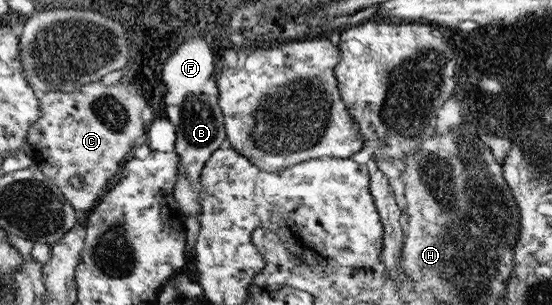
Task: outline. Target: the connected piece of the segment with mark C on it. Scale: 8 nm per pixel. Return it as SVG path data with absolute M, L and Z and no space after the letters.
M99 80L97 82L93 82L77 91L67 92L67 91L51 91L47 94L41 96L41 109L42 114L40 117L40 121L36 123L35 126L29 130L29 137L31 147L27 153L36 161L36 164L42 168L42 170L51 178L57 182L57 185L64 191L66 198L73 203L75 207L77 207L77 211L81 214L84 211L92 211L92 209L97 205L99 199L103 197L103 195L107 194L111 189L109 185L115 181L115 177L117 177L117 173L121 171L121 165L119 163L123 163L127 157L129 157L129 151L131 151L131 147L135 147L135 145L131 145L131 143L135 143L133 139L129 139L129 137L133 137L137 131L141 131L143 133L143 121L139 119L141 117L141 111L145 109L145 99L141 99L137 93L133 95L133 97L129 97L125 103L123 103L123 117L121 117L121 103L109 103L107 101L107 89L103 87L103 85L99 85Z

